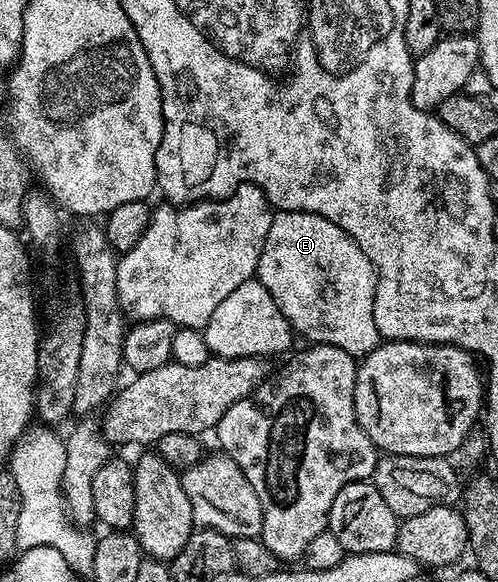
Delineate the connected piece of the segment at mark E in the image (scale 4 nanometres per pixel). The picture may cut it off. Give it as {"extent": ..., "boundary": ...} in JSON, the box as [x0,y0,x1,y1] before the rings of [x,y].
{"extent":[256,211,382,358],"boundary":[[[277,211],[273,215],[270,222],[270,234],[266,234],[266,246],[262,246],[262,254],[258,258],[258,266],[256,267],[256,276],[262,282],[262,286],[266,286],[266,290],[270,290],[270,294],[274,298],[274,302],[278,302],[278,306],[282,310],[282,314],[289,322],[292,323],[293,333],[305,336],[305,341],[312,344],[329,344],[330,346],[338,346],[342,350],[346,350],[351,356],[363,358],[377,348],[382,342],[382,337],[378,326],[374,326],[374,298],[376,297],[376,267],[370,262],[370,258],[366,258],[364,251],[357,246],[356,241],[349,238],[340,227],[334,222],[330,222],[326,218],[322,218],[313,212],[281,212]]]}

